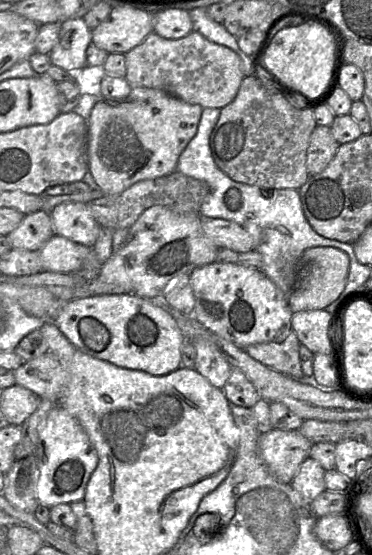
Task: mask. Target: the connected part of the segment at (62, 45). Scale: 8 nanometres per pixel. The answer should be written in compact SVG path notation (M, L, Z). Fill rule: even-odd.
M83 18L68 19L60 23L57 44L48 54L51 64L66 71L87 66L86 50L92 41L92 31Z

